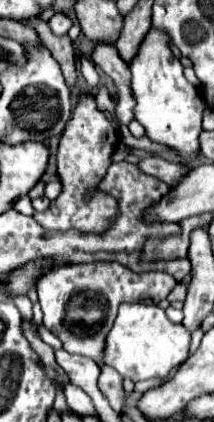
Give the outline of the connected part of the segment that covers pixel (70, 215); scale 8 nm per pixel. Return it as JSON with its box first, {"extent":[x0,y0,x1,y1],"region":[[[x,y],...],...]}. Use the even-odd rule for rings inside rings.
{"extent":[33,95,119,233],"region":[[[85,95],[81,97],[79,105],[73,111],[73,117],[69,119],[59,151],[57,151],[57,171],[59,179],[63,183],[63,193],[51,201],[49,209],[43,213],[33,213],[33,219],[45,229],[45,231],[69,231],[77,229],[79,233],[103,233],[111,227],[111,223],[119,217],[119,205],[111,195],[97,193],[93,199],[87,199],[87,191],[97,189],[99,181],[107,173],[111,165],[111,155],[115,153],[115,147],[119,143],[119,133],[115,127],[105,119],[105,115],[97,109],[95,99]]]}

